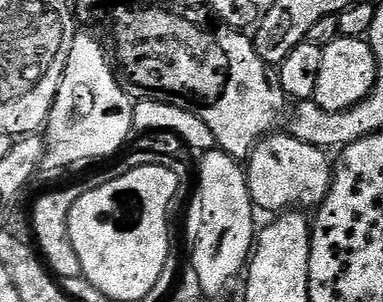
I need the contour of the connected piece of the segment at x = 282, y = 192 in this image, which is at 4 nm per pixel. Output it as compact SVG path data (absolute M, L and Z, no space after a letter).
M269 134L257 142L246 161L248 193L253 205L271 214L315 209L330 190L333 165L321 149L287 134L276 135Z

